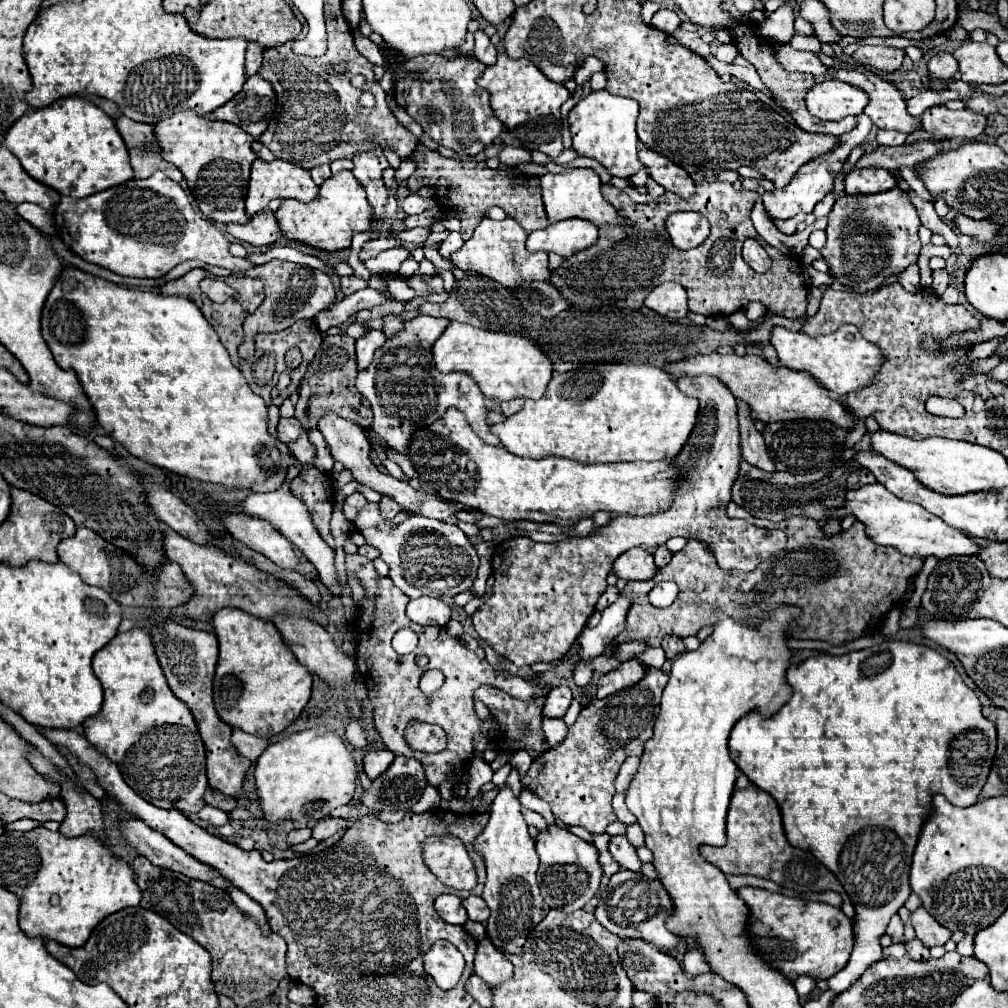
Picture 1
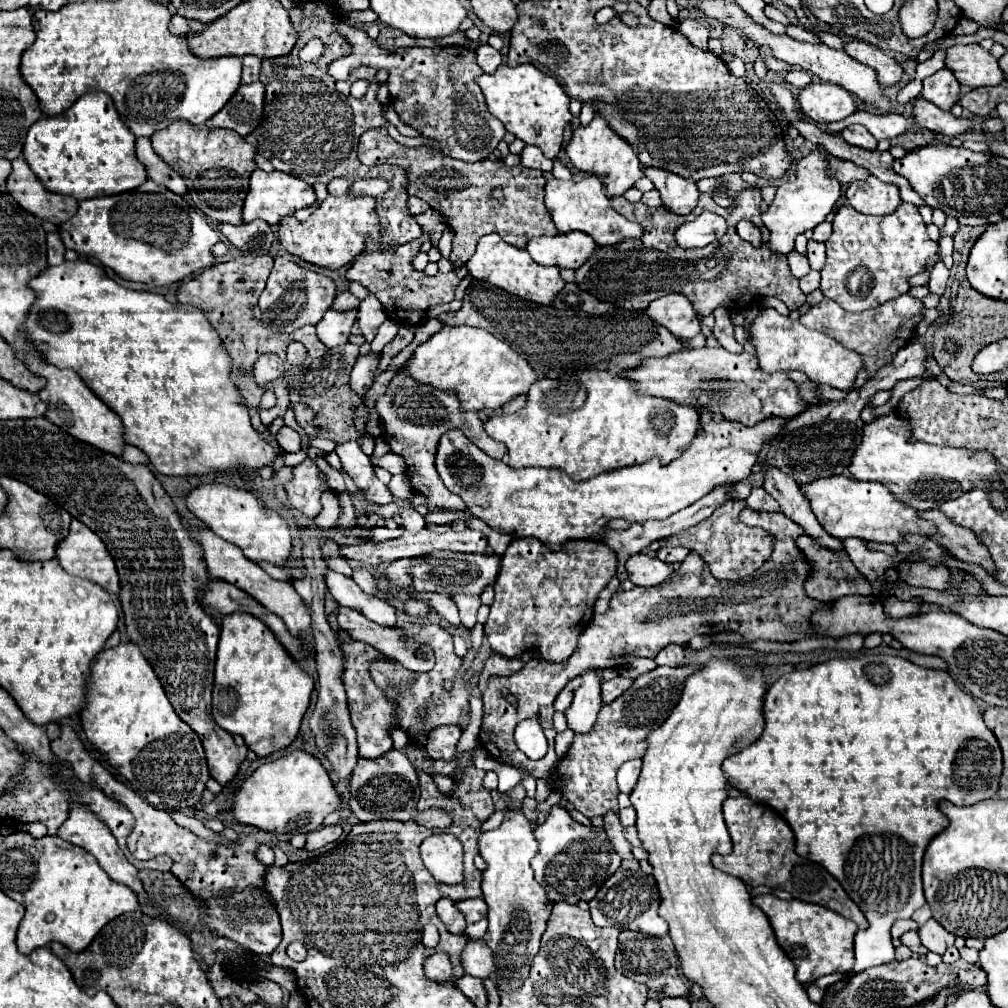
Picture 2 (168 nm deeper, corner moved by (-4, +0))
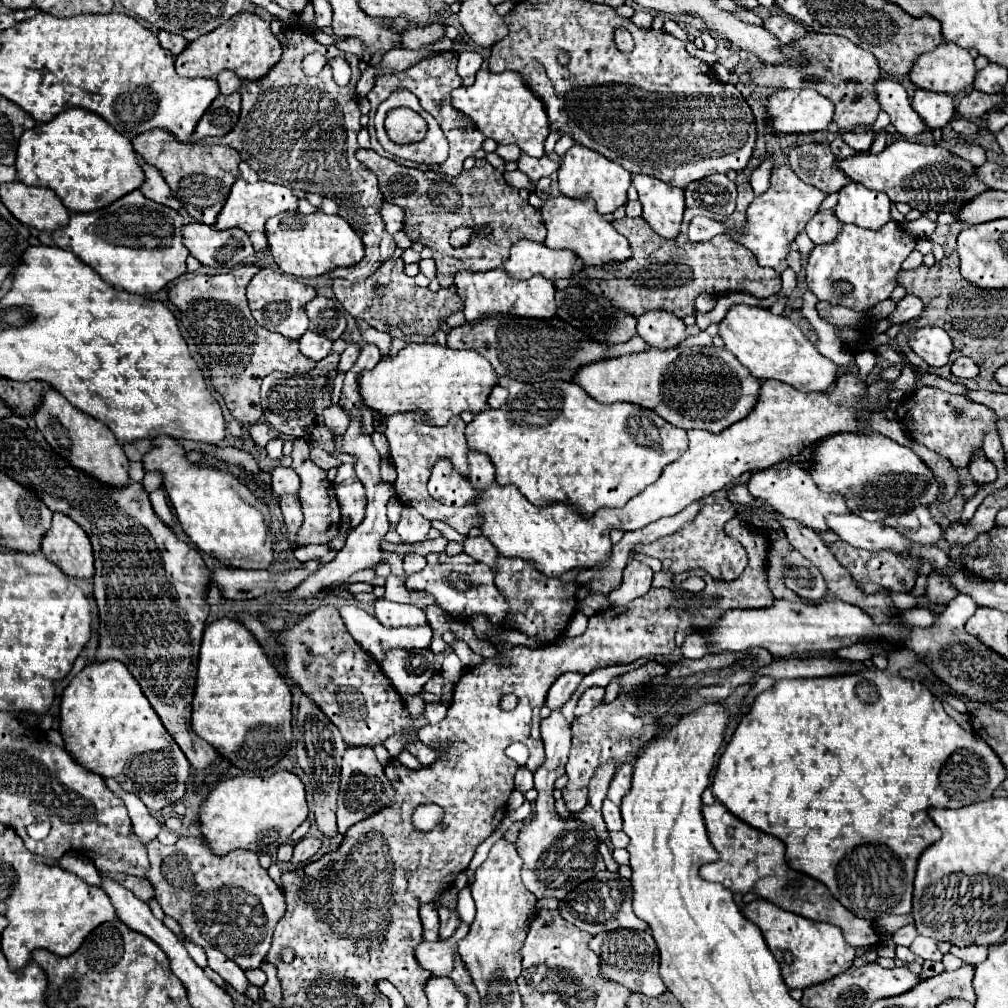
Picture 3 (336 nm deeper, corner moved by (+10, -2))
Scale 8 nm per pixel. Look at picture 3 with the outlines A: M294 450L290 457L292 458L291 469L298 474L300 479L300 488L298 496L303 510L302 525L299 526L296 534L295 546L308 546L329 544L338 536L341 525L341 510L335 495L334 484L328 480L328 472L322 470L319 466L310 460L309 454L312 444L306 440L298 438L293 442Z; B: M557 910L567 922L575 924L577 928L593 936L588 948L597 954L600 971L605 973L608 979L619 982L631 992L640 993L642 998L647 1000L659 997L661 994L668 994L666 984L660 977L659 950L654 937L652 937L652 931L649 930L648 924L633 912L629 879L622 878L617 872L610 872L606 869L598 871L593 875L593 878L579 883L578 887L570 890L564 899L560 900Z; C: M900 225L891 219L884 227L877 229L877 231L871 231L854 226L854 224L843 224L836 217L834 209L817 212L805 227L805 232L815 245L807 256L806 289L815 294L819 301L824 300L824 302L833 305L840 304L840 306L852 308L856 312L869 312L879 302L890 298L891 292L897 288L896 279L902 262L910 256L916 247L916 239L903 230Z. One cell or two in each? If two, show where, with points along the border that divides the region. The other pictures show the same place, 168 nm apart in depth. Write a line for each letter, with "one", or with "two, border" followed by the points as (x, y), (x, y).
A: one
B: two, border (648, 929), (638, 930), (622, 927), (599, 932), (593, 937)
C: two, border (844, 224), (839, 234), (830, 242), (815, 245)

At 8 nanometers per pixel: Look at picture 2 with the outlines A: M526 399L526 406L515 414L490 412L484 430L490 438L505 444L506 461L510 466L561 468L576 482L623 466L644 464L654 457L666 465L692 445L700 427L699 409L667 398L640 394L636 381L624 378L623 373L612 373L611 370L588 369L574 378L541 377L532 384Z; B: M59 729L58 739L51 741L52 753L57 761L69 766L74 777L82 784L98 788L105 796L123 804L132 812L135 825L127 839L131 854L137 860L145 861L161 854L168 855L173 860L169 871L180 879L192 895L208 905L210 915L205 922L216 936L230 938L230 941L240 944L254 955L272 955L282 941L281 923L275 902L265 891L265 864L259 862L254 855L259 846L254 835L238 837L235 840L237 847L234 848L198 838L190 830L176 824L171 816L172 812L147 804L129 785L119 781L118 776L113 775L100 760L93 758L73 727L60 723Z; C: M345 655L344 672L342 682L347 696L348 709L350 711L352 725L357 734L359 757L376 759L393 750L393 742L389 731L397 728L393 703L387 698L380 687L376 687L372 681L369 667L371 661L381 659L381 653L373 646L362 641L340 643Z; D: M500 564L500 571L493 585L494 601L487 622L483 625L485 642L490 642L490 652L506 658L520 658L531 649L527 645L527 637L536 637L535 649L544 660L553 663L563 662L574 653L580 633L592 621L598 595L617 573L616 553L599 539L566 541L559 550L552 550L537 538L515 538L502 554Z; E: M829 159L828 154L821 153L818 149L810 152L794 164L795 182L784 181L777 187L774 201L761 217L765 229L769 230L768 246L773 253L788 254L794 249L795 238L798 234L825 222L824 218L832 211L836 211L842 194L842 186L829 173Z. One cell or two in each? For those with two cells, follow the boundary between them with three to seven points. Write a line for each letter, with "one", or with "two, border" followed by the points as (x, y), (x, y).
A: one
B: one
C: one
D: one
E: one

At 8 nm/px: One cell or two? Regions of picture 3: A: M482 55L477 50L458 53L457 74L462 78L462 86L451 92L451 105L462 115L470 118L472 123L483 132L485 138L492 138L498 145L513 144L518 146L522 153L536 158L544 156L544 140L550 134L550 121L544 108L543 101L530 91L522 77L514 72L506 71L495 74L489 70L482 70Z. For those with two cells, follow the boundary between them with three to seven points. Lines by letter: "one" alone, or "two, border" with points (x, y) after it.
A: two, border (481, 69), (474, 75), (474, 80), (469, 86), (462, 86)

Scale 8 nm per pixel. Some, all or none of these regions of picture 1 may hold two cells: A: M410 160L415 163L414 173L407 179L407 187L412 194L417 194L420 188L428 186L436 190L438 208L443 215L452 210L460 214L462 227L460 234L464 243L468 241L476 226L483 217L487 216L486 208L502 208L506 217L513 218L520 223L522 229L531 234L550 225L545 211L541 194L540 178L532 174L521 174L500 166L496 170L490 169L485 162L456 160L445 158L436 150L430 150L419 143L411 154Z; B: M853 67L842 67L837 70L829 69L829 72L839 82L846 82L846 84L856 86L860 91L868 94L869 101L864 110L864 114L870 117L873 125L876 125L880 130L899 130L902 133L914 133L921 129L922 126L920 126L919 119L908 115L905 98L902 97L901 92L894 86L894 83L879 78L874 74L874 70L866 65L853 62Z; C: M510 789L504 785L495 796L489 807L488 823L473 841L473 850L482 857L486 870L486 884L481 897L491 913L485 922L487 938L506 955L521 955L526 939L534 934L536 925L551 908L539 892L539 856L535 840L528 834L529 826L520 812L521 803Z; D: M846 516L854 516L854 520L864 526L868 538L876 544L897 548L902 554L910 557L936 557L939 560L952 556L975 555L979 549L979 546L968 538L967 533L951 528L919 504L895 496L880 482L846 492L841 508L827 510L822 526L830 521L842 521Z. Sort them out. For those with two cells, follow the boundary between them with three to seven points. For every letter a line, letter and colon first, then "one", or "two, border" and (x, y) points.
A: one
B: one
C: one
D: one

